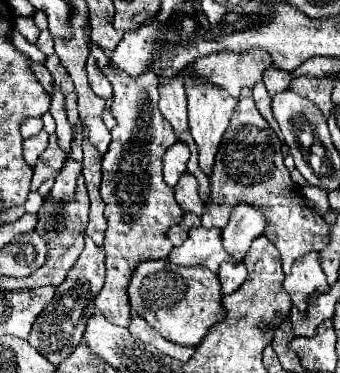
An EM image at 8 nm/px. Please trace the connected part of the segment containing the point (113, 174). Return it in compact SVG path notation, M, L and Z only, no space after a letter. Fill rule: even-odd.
M89 43L89 49L95 59L101 61L103 73L115 89L111 109L117 119L117 127L111 131L113 139L109 151L103 157L101 199L105 201L105 217L109 225L103 245L107 275L103 289L95 295L95 307L107 317L107 321L127 327L131 319L127 287L137 265L149 259L167 259L173 249L167 231L183 219L183 211L173 197L173 187L169 187L161 175L161 157L177 141L177 135L157 107L157 75L151 69L139 77L129 77L121 69L115 69L99 47Z

